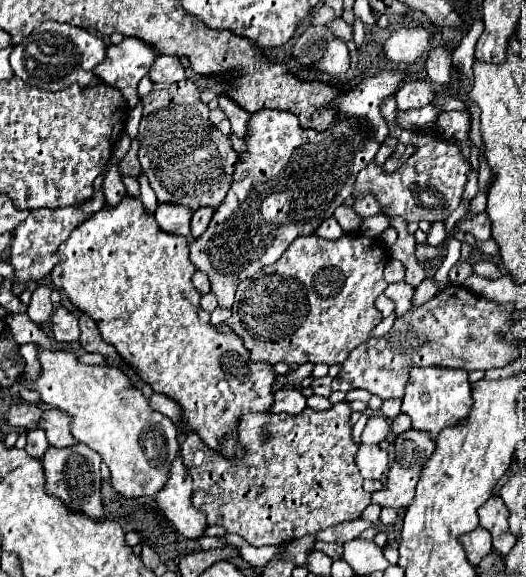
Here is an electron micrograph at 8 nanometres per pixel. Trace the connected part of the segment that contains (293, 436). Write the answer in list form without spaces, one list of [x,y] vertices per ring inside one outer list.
[[[349,402],[317,412],[305,408],[301,414],[247,414],[239,420],[239,442],[247,448],[245,458],[233,464],[217,450],[211,450],[197,434],[189,434],[181,444],[181,456],[193,478],[193,506],[207,514],[207,522],[223,526],[231,534],[243,536],[251,546],[279,546],[289,540],[315,534],[327,526],[357,520],[371,504],[371,494],[361,488],[363,478],[355,464],[357,446],[351,440]]]

